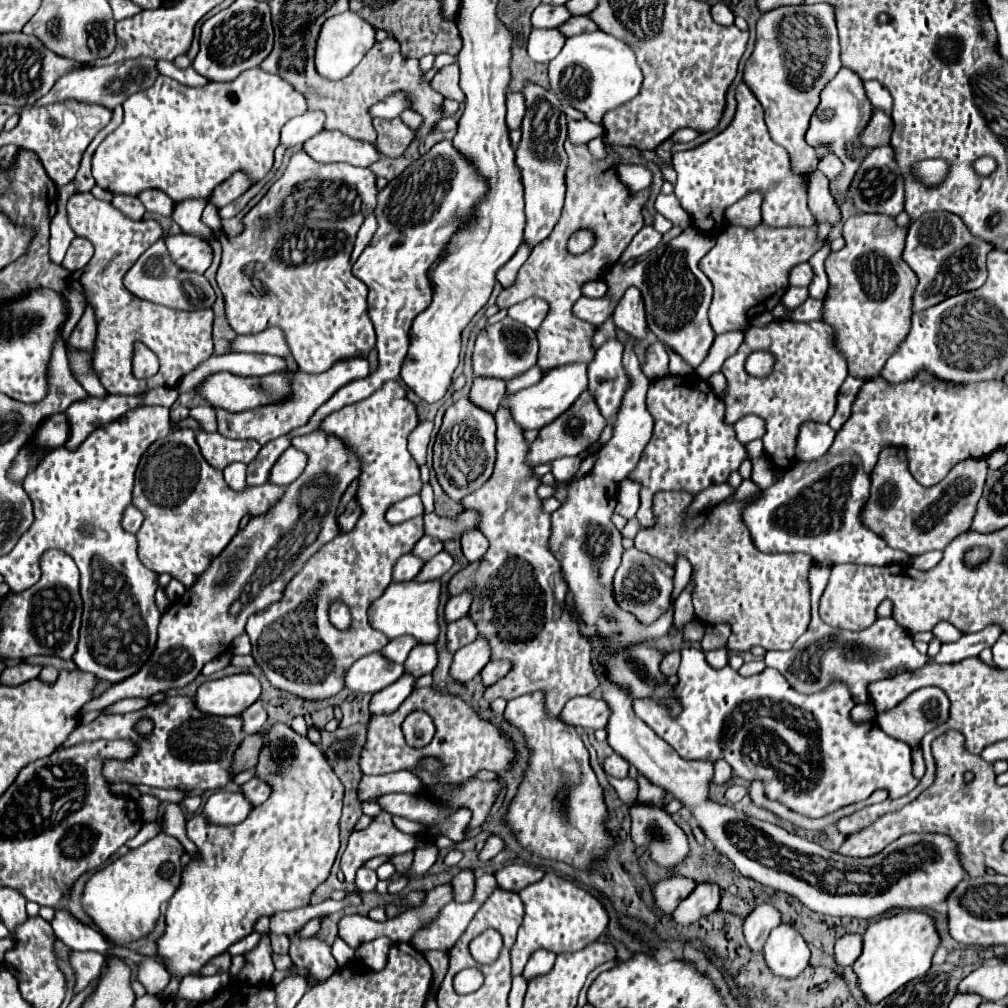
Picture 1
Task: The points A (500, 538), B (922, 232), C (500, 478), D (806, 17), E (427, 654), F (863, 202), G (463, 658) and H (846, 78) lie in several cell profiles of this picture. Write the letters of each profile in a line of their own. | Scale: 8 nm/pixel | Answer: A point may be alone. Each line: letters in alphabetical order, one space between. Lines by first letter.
A C
B
D
E
F
G
H

